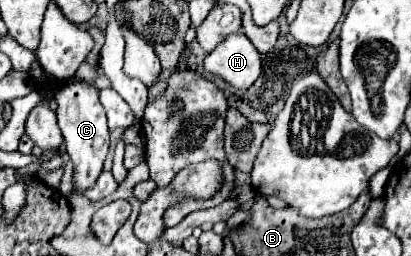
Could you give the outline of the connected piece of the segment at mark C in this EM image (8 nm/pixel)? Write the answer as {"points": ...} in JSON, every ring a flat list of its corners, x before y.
{"points":[[67,80,67,84,59,86,55,92,55,100,59,104,57,108,57,120,59,128,65,138,65,150,73,162,73,192,67,196,81,196,85,194,87,188,93,188,97,182,97,176,103,170,103,162,107,156,109,148,109,128,107,128,107,118,105,110,99,102,97,88,89,82,83,80]]}

